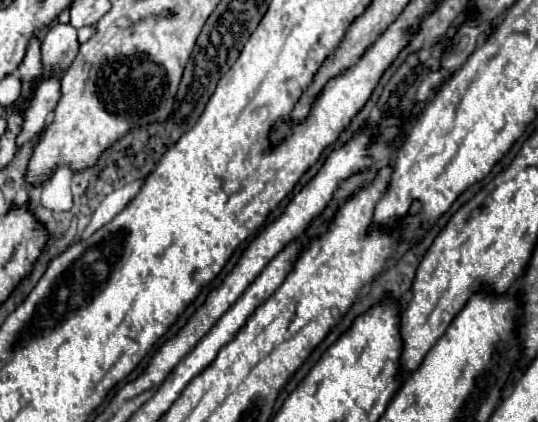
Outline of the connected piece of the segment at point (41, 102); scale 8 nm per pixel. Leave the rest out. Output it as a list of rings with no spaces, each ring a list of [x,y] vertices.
[[[50,75],[50,79],[44,79],[38,85],[30,107],[26,109],[26,121],[22,125],[22,131],[20,131],[20,135],[16,139],[18,147],[22,143],[30,141],[48,123],[48,115],[52,115],[54,107],[58,105],[58,99],[62,95],[62,91],[60,91],[60,79],[62,77],[58,77],[58,75]]]

